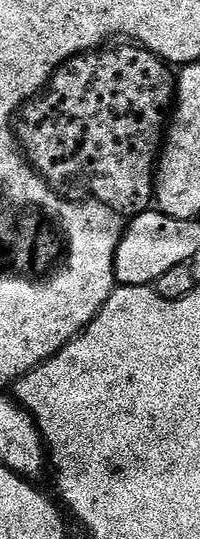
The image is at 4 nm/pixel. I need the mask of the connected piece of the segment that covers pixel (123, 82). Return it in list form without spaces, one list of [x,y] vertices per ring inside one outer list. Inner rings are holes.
[[[135,42],[116,44],[119,44],[116,48],[104,46],[82,53],[59,68],[45,91],[22,105],[17,139],[27,159],[47,180],[58,182],[62,176],[95,180],[94,199],[107,204],[120,216],[132,218],[148,211],[155,198],[155,169],[173,112],[177,76],[167,61],[148,48]]]

